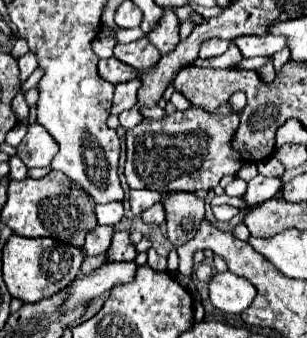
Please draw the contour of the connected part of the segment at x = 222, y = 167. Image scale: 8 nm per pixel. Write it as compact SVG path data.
M202 108L164 114L160 120L144 118L134 128L126 130L126 168L124 176L130 188L142 190L212 190L226 174L236 174L242 168L240 154L232 148L238 128L238 114L220 116Z

